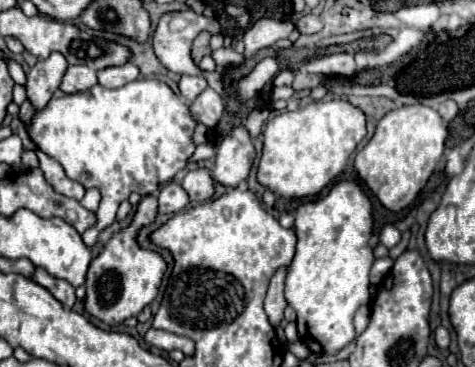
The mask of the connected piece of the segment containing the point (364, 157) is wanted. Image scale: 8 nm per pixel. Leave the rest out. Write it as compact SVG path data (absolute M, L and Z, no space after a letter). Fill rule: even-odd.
M423 104L395 108L379 120L373 138L355 156L355 170L385 208L399 212L413 204L417 194L435 172L443 156L445 138L447 124L437 110Z

